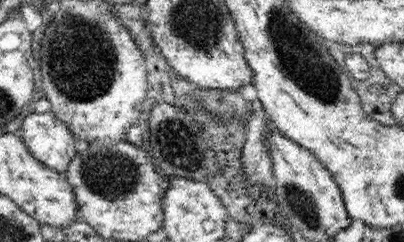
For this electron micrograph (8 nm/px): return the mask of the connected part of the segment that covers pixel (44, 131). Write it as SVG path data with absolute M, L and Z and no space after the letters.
M52 110L31 113L17 132L31 155L57 172L68 171L78 155L73 133Z

